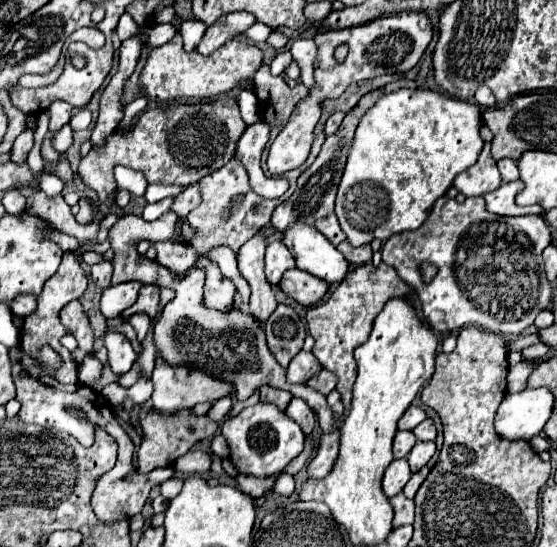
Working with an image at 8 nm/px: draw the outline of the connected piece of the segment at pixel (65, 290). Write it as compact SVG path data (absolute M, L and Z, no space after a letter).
M108 240L104 244L86 244L82 246L80 252L64 252L64 258L62 258L62 264L60 268L56 270L54 276L50 276L44 284L44 290L42 294L38 296L38 310L30 316L26 316L24 320L24 332L22 332L22 338L20 338L20 346L22 350L26 352L34 352L38 346L42 344L50 344L52 348L56 348L56 352L64 358L64 366L60 368L60 372L56 374L58 380L62 380L64 384L78 384L78 370L76 370L76 362L74 358L70 356L70 350L66 350L62 344L60 344L60 338L66 334L64 326L58 322L58 312L68 304L68 300L76 300L84 290L86 290L86 284L88 284L88 278L84 274L84 270L80 268L78 264L78 258L82 252L86 250L94 250L96 246L108 246Z

